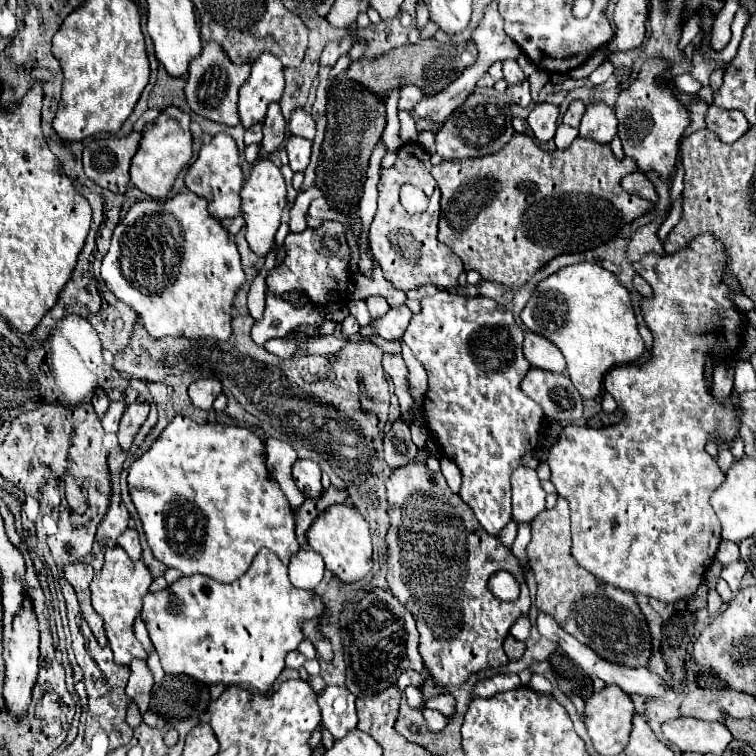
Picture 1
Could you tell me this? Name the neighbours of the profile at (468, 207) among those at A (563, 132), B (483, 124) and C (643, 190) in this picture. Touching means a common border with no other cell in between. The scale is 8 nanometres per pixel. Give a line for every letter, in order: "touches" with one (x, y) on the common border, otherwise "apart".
A: touches (569, 145)
B: touches (483, 155)
C: touches (630, 192)

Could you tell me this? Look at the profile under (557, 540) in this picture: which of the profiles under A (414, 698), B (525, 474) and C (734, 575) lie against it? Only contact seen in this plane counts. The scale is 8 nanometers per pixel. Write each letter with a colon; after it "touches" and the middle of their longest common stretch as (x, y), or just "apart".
A: apart
B: touches (536, 516)
C: apart

